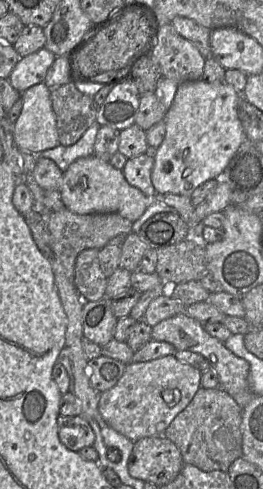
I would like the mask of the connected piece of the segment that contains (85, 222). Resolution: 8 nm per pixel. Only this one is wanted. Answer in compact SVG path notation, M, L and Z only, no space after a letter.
M65 208L44 215L51 234L53 257L60 261L70 280L74 278L76 258L81 251L89 248L100 250L114 237L128 235L133 231L133 223L117 213L81 215Z

